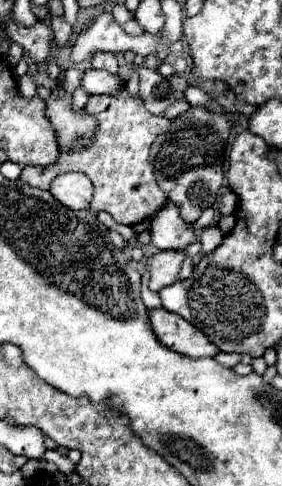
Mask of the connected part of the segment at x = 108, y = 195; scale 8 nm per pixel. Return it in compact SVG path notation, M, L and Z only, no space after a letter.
M126 88L118 96L92 96L86 112L98 118L96 140L86 150L60 154L58 162L48 168L24 168L20 180L28 186L48 190L48 172L84 172L94 184L94 200L90 210L108 212L116 222L134 226L152 218L166 202L166 194L158 188L154 167L150 161L152 142L164 132L170 122L164 116L152 116L140 98L132 98Z

